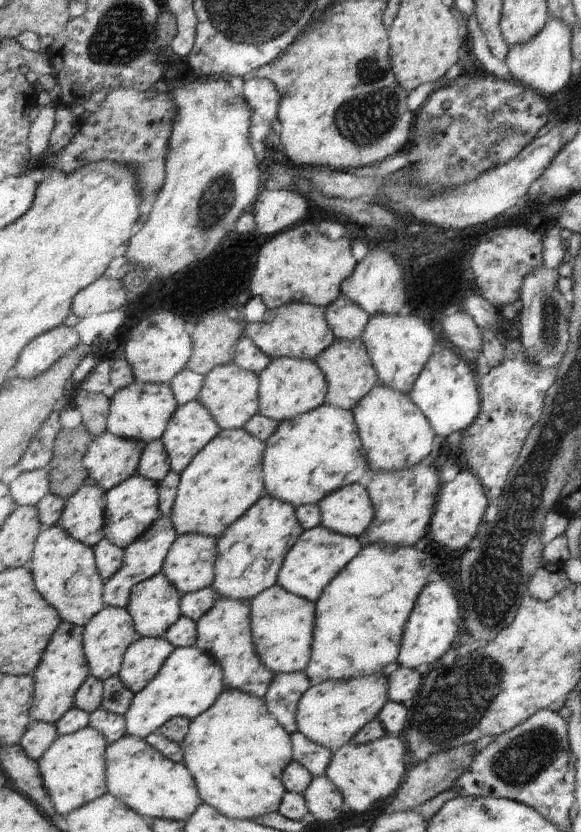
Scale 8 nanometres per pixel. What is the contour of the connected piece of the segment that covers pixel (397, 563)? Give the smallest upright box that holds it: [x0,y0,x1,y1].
[306,544,435,684]

